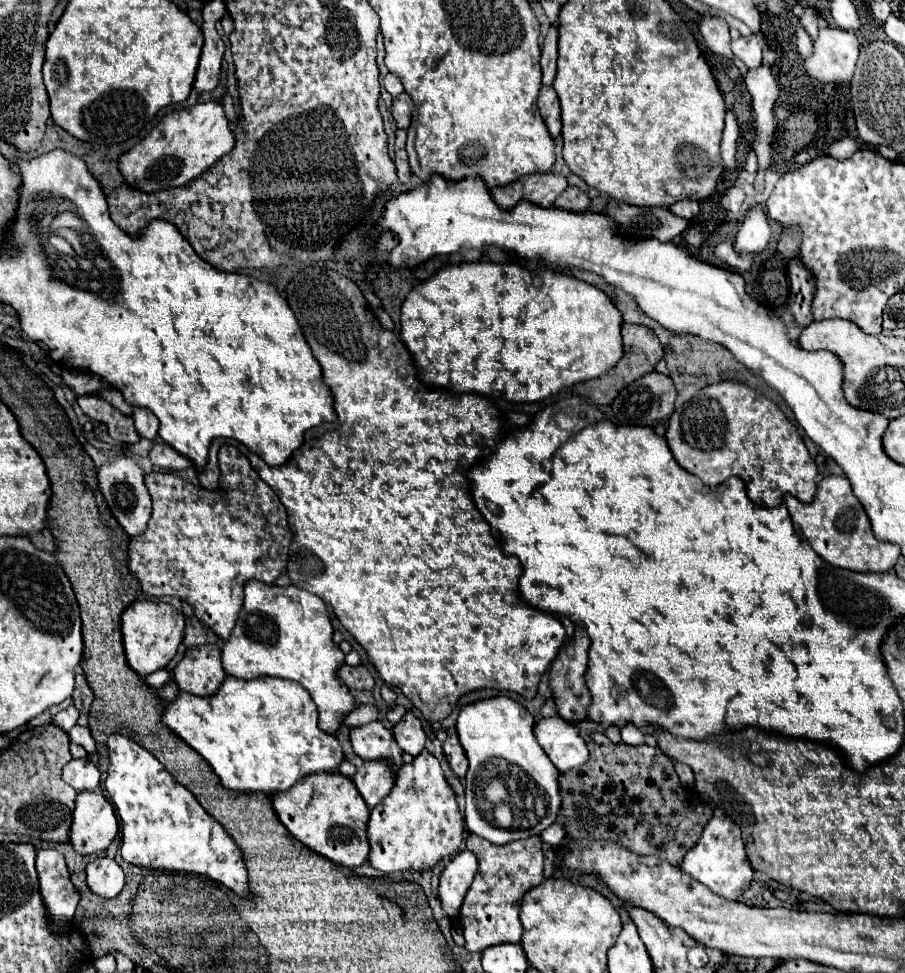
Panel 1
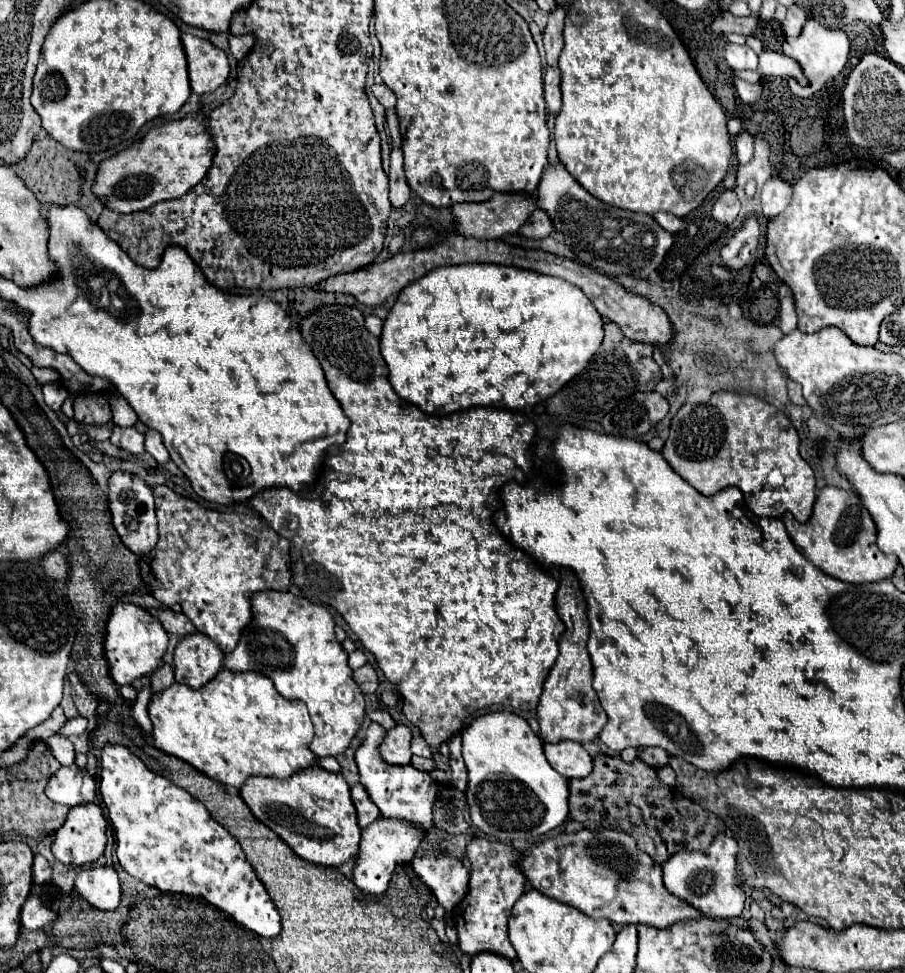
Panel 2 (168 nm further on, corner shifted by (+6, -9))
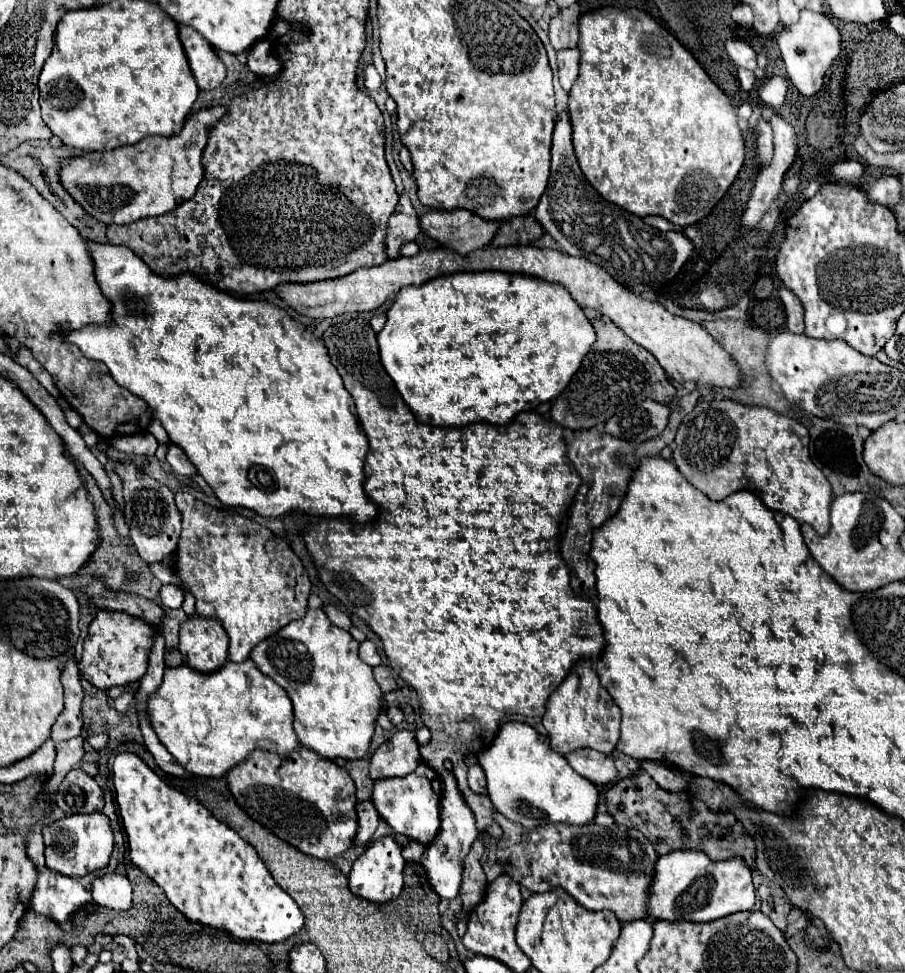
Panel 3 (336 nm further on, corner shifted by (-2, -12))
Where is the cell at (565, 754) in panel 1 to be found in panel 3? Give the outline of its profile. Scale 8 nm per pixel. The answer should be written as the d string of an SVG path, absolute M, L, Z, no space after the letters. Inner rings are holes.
M583 748L583 750L575 750L575 752L567 754L565 758L575 772L593 780L599 786L611 784L617 778L617 768L613 764L613 758L603 752Z

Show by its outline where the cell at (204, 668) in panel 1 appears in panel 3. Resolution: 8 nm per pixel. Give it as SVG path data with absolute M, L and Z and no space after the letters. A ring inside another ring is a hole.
M195 616L195 620L183 622L181 636L179 636L179 652L183 654L183 662L187 666L191 666L199 672L213 672L227 662L227 648L229 648L227 632L219 620Z

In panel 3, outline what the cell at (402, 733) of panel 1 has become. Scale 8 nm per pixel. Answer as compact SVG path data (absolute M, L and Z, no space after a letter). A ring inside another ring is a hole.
M401 730L395 732L391 740L383 742L371 756L369 778L383 780L393 776L407 776L421 764L419 744L415 742L413 732Z

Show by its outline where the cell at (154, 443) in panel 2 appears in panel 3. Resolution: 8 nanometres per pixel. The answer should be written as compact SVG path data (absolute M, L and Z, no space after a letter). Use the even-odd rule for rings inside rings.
M171 444L169 446L169 452L167 452L167 462L171 464L171 468L177 472L177 474L183 474L183 476L193 476L195 474L195 466L189 462L189 458L185 456L185 452Z

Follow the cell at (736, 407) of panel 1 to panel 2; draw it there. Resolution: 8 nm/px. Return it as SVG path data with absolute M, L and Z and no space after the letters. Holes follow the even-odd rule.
M713 393L707 403L693 405L685 403L671 421L671 433L661 449L665 461L699 493L715 495L717 491L733 485L743 491L747 509L757 517L783 517L785 511L793 513L799 523L811 517L815 503L815 475L813 469L799 455L799 437L795 427L785 415L785 425L781 425L781 413L777 407L759 401L751 395L741 397L737 393ZM771 469L781 469L785 483L781 487L771 487L767 475Z

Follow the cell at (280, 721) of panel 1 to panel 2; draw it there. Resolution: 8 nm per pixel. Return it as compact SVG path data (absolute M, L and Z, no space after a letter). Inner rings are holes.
M221 669L213 681L201 689L191 689L181 683L173 683L169 689L155 693L149 703L153 721L153 745L169 755L175 755L207 777L241 789L251 777L289 779L295 771L315 765L317 755L311 753L313 723L307 705L297 699L285 699L273 687L269 677L257 673L231 673Z

